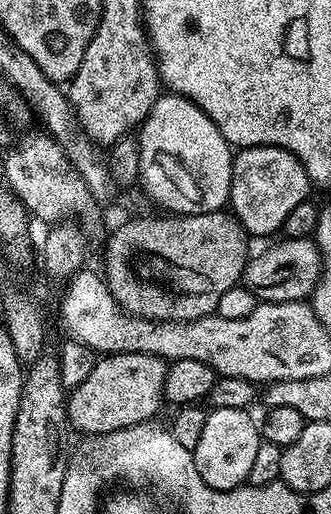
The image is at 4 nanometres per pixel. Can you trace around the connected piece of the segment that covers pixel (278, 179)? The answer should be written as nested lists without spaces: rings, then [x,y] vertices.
[[[254,145],[239,149],[231,158],[229,205],[244,233],[252,238],[278,234],[285,223],[285,215],[289,215],[297,203],[308,200],[310,193],[307,192],[312,192],[312,189],[305,167],[301,167],[299,160],[281,147]]]

